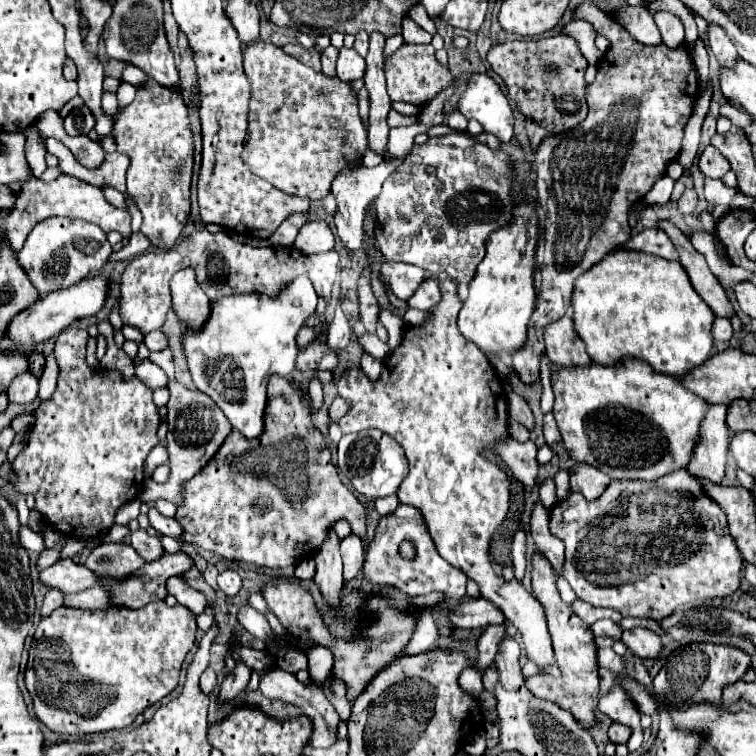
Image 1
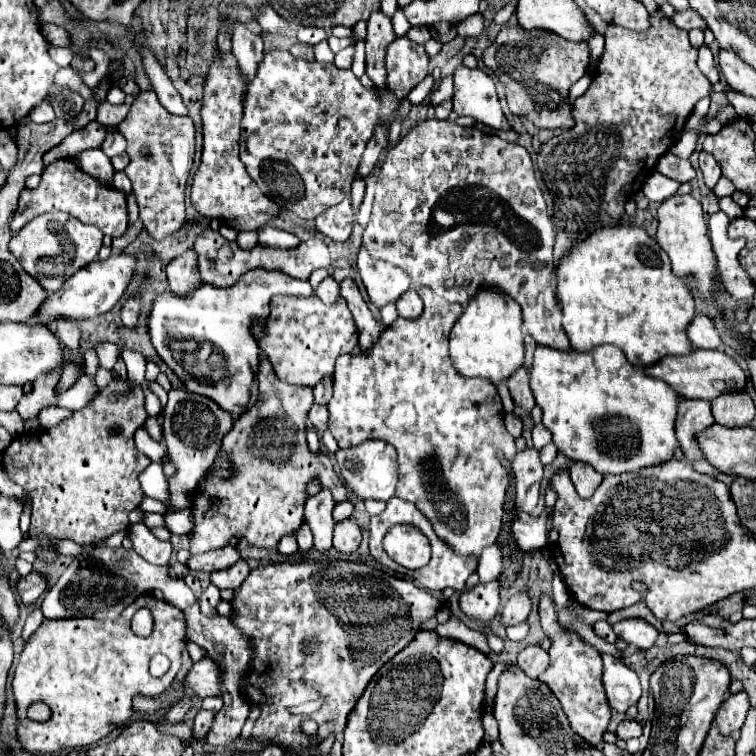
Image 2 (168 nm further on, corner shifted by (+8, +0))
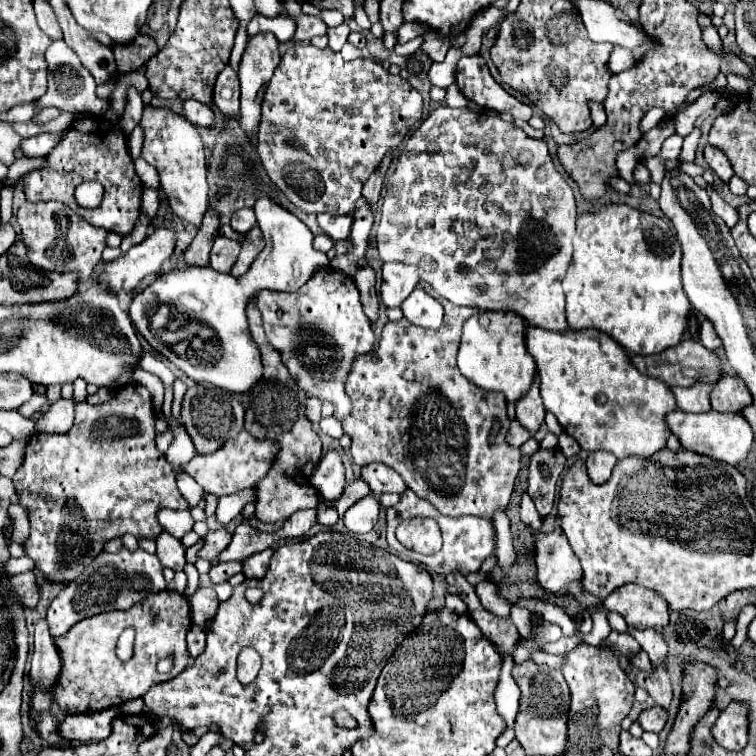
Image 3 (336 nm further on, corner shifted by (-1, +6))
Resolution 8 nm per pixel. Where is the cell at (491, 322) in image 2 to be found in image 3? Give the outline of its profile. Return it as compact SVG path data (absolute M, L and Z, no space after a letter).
M493 312L497 318L491 318L489 328L479 324L479 316L471 316L463 324L463 336L457 354L457 366L465 378L481 386L483 390L499 390L509 402L519 400L533 382L535 362L525 346L525 328L527 324L517 312Z

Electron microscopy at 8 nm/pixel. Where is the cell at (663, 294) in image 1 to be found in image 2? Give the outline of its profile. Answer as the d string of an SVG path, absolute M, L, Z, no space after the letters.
M618 224L614 228L598 228L586 242L574 244L556 266L556 298L562 306L562 328L574 350L588 352L602 344L618 346L636 368L650 366L670 354L688 354L692 344L686 328L694 318L694 298L686 280L672 274L670 260L658 242L640 226Z

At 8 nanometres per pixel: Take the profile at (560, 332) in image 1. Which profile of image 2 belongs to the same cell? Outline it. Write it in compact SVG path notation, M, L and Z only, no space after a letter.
M434 118L416 124L386 152L362 246L376 260L406 270L414 286L430 288L462 306L468 306L482 286L498 288L522 306L522 328L528 328L538 344L568 350L570 340L564 334L562 310L554 296L554 240L556 228L546 210L528 150L480 128Z

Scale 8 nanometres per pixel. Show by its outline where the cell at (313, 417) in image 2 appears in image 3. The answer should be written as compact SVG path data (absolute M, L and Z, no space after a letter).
M309 398L307 400L307 418L313 424L321 422L321 400L319 398Z

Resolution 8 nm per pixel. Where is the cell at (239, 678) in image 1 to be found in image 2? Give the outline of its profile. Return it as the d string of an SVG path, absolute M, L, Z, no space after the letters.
M200 710L198 712L198 716L196 716L196 720L194 720L194 728L192 728L192 736L196 738L196 740L204 740L206 738L206 734L208 734L208 730L210 730L210 726L212 726L212 722L214 722L214 712L210 712L210 710Z

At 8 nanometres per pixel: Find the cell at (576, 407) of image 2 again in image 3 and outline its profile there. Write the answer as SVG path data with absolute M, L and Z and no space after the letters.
M529 326L527 328L527 350L535 358L537 372L541 378L541 394L545 394L545 410L553 412L563 430L573 436L581 450L597 452L605 450L615 454L617 460L629 456L649 458L651 454L665 448L671 430L667 426L667 414L677 408L671 388L659 378L643 376L629 360L629 354L607 334L599 334L599 330L585 330L583 334L575 334L575 330L551 332Z

